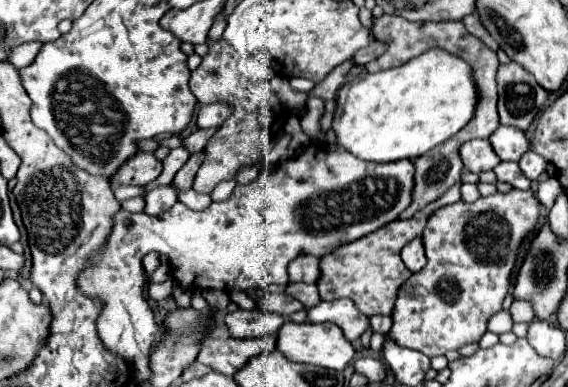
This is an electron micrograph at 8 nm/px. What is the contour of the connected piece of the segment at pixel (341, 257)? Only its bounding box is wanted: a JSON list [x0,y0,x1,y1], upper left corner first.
[317,181,461,315]

